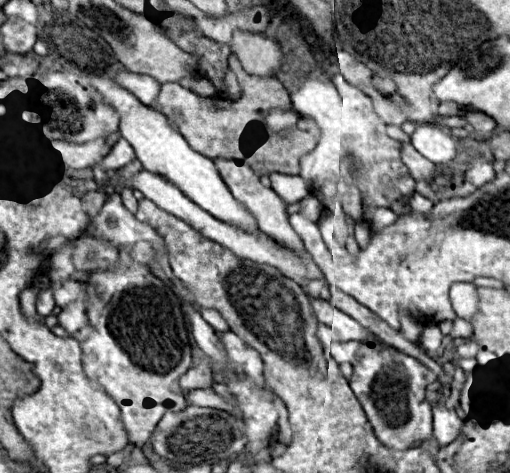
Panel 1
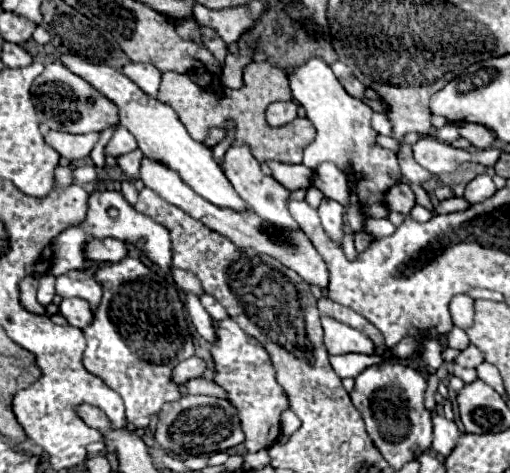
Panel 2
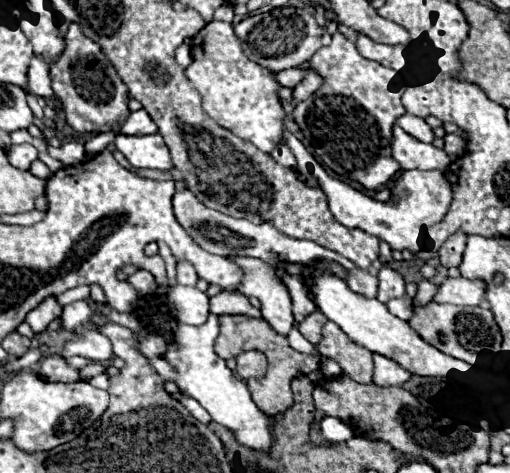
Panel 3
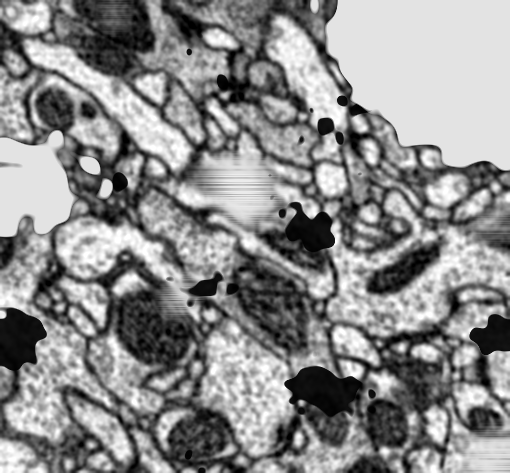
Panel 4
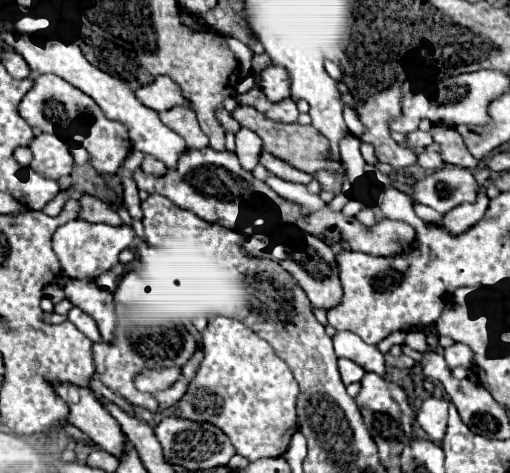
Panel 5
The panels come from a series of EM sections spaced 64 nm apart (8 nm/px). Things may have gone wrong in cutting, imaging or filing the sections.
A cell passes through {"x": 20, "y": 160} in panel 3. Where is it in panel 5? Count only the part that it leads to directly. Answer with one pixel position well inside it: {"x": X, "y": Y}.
{"x": 459, "y": 354}

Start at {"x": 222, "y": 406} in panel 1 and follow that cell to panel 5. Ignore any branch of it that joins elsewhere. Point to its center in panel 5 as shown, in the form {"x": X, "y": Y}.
{"x": 167, "y": 398}

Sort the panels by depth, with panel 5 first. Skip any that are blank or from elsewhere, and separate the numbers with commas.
5, 4, 3, 2, 1

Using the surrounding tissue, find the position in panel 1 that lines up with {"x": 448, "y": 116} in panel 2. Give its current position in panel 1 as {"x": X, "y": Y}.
{"x": 448, "y": 104}

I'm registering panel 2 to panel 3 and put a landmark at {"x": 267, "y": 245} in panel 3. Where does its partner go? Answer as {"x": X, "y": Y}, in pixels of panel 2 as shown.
{"x": 245, "y": 226}

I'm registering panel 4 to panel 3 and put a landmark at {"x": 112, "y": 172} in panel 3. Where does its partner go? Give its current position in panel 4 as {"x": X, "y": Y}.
{"x": 385, "y": 325}

